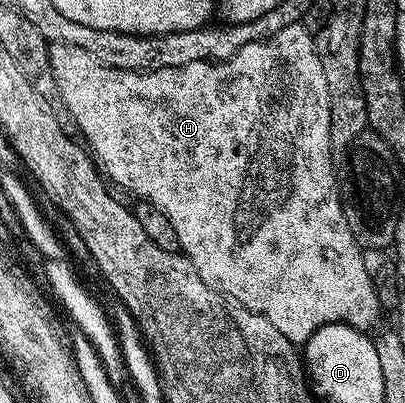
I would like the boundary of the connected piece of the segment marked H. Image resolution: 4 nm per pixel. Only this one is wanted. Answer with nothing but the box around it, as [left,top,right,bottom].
[48,22,382,345]

